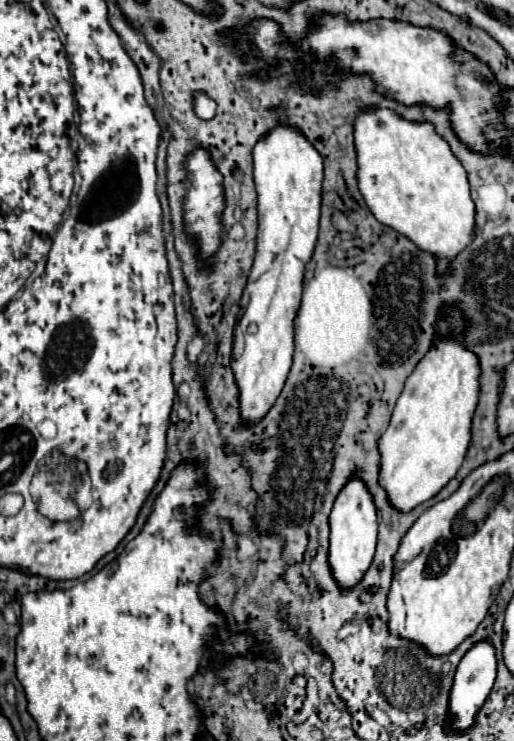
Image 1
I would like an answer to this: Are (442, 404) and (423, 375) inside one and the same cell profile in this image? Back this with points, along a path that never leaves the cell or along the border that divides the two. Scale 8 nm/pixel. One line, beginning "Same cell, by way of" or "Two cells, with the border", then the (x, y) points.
Same cell, by way of (429, 391)

